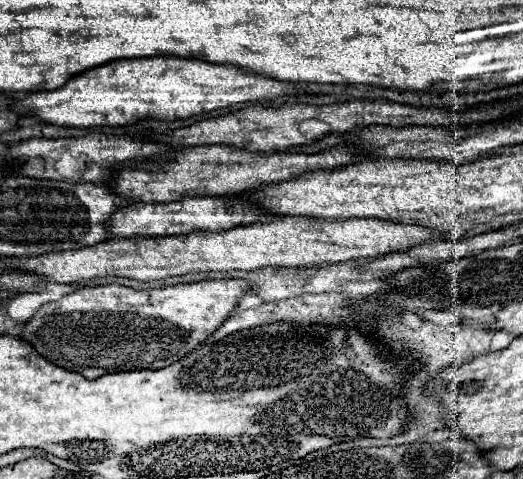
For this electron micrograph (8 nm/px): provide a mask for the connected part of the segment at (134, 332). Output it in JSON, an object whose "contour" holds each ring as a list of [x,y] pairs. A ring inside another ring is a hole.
{"contour":[[[244,279],[198,281],[188,285],[174,285],[146,291],[134,291],[122,285],[84,287],[70,295],[64,295],[60,301],[42,305],[40,311],[26,323],[22,337],[44,359],[68,371],[80,373],[86,379],[96,379],[106,373],[132,371],[132,369],[162,369],[196,351],[226,321],[226,317],[230,317],[230,311],[250,291],[252,287],[250,283],[244,283]]]}

